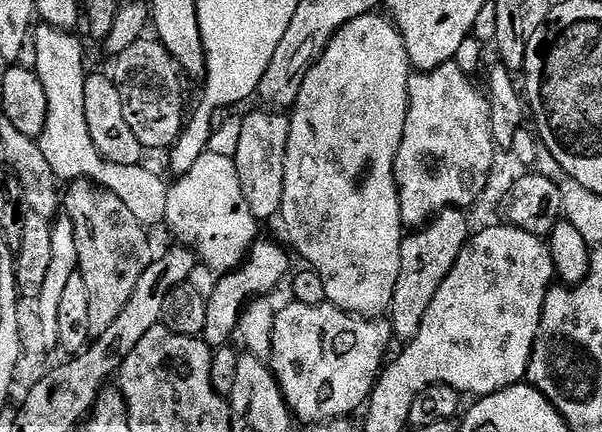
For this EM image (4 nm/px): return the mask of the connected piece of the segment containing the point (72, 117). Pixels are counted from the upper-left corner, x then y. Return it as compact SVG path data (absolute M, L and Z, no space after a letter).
M40 23L35 26L30 37L31 48L33 50L36 48L34 70L38 79L41 80L43 90L46 91L45 127L38 138L42 153L46 155L46 160L50 163L56 180L60 183L92 181L94 184L102 186L103 189L110 190L114 195L118 195L118 199L122 199L122 203L126 203L126 208L134 215L134 219L138 219L138 223L142 223L145 227L163 226L169 182L164 182L154 170L144 169L143 164L110 163L101 155L98 147L94 147L94 139L90 139L90 127L86 123L86 79L89 70L84 69L84 45L76 36L75 32L55 29L50 25Z

